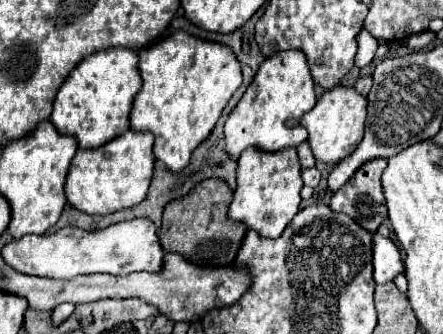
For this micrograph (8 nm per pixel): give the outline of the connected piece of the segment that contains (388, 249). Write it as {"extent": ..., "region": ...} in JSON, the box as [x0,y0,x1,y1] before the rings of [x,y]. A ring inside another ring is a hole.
{"extent":[373,233,405,285],"region":[[[379,233],[373,235],[373,267],[375,267],[375,281],[379,285],[393,281],[399,273],[405,271],[397,245],[391,239],[381,237]]]}

